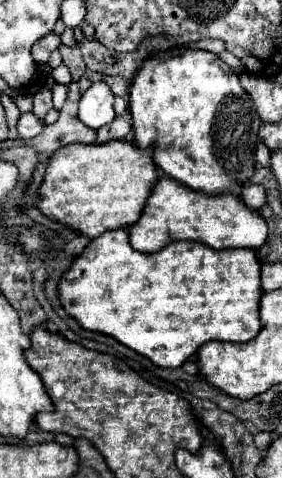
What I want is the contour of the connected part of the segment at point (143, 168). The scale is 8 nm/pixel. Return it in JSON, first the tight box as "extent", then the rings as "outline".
{"extent":[38,141,158,239],"outline":[[[128,141],[66,145],[66,149],[56,151],[48,163],[40,187],[38,209],[46,217],[94,239],[104,231],[136,223],[156,181],[158,167],[152,147],[142,149]]]}

